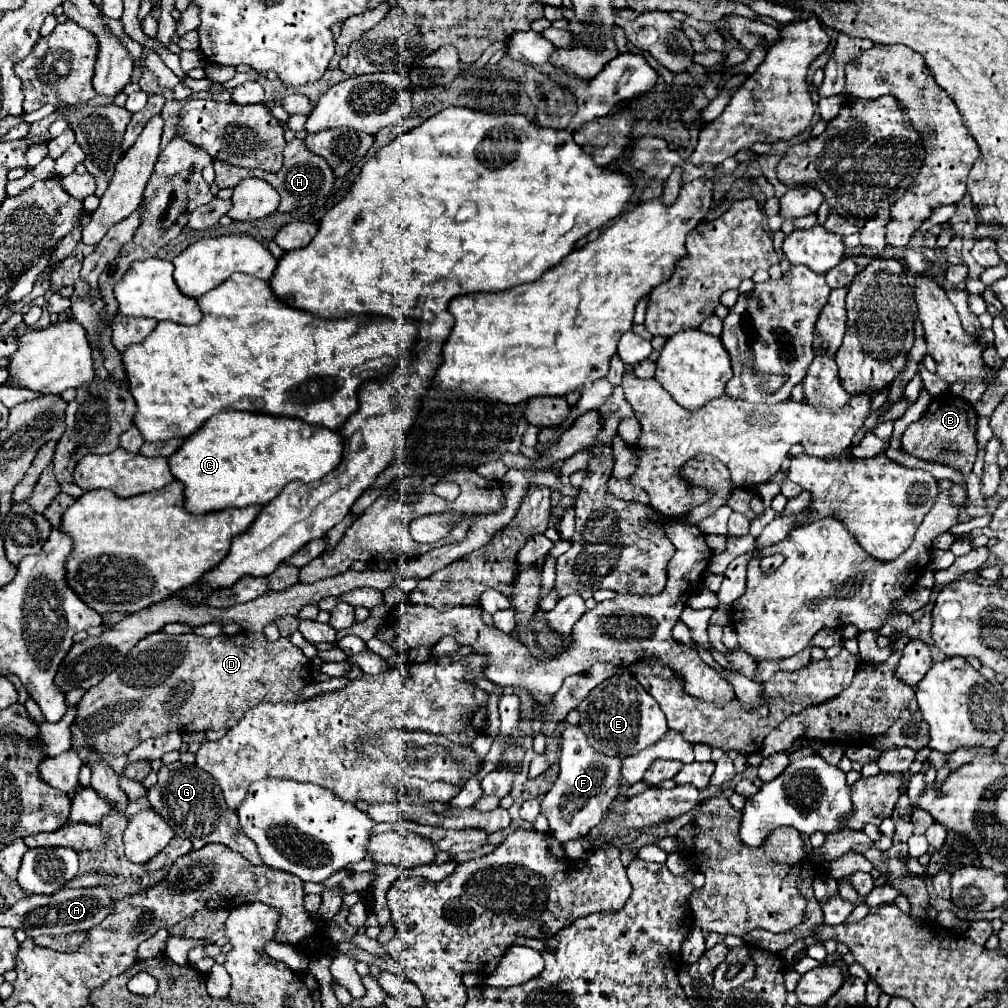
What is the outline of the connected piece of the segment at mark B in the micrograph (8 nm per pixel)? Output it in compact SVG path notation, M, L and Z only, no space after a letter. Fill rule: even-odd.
M944 393L940 397L934 397L932 403L928 405L924 417L914 421L904 431L902 449L920 457L920 459L926 459L926 461L934 461L934 455L936 455L934 451L938 451L938 463L956 467L964 475L970 473L972 465L974 465L974 459L976 459L976 451L978 451L978 447L976 447L976 411L974 411L974 407L966 399L956 397L952 393ZM940 443L952 443L952 445L956 445L956 451L952 451L952 449L938 451Z

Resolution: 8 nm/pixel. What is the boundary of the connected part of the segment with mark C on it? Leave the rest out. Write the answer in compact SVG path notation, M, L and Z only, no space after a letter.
M222 411L210 417L198 433L190 435L184 445L168 457L172 475L184 483L186 501L190 513L210 513L230 507L248 507L248 505L266 505L294 479L302 483L312 483L334 469L338 469L344 451L344 437L328 427L310 425L296 417L266 415L252 411Z

